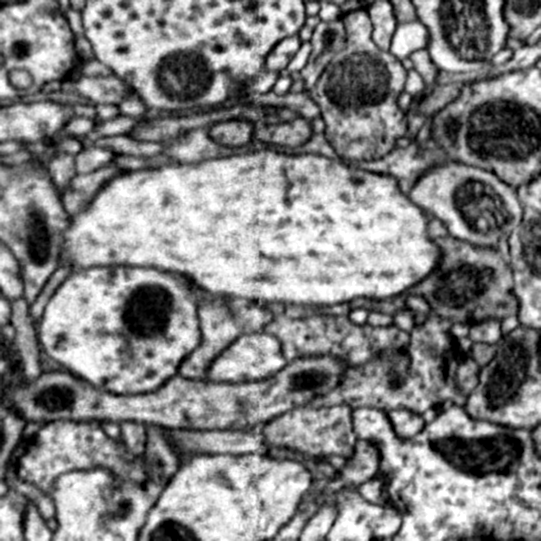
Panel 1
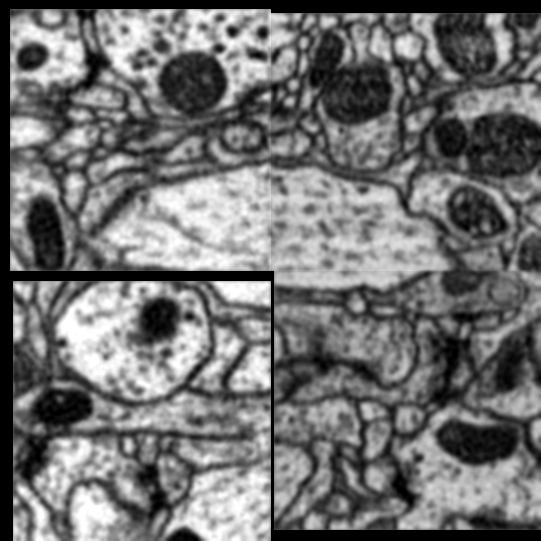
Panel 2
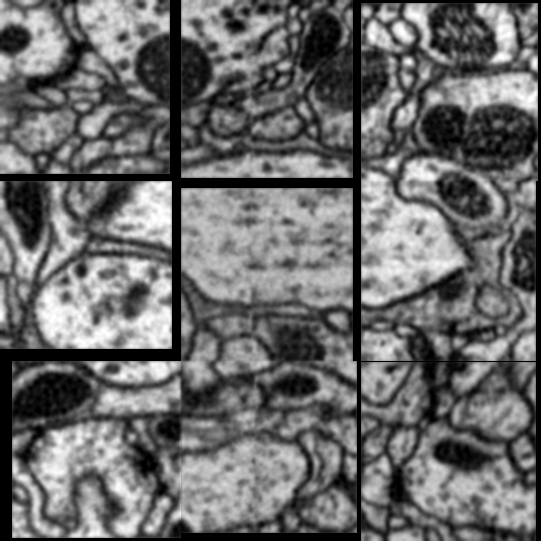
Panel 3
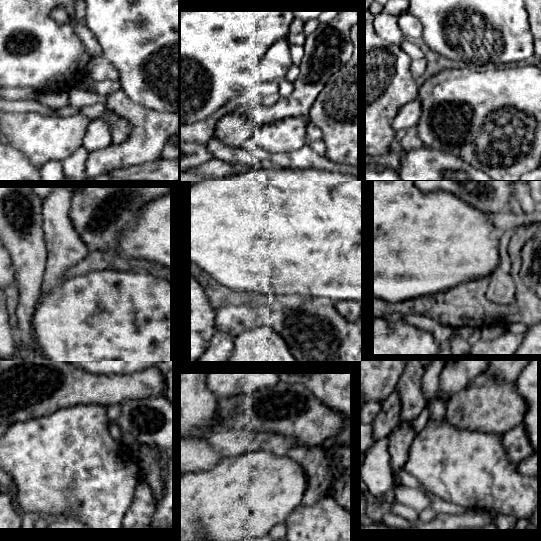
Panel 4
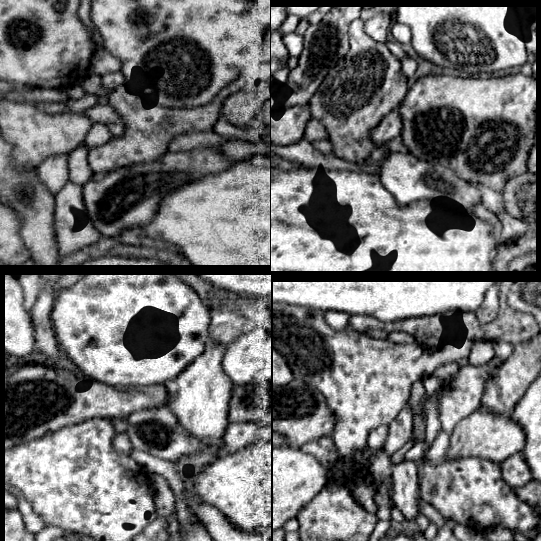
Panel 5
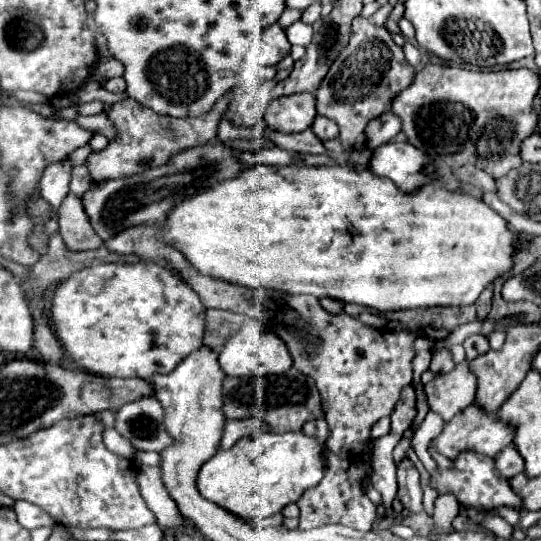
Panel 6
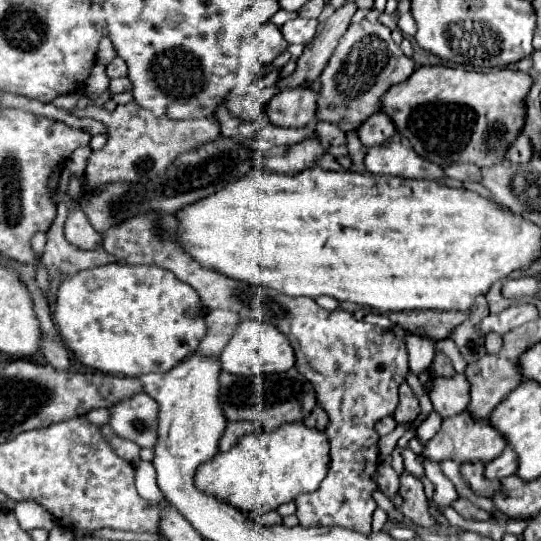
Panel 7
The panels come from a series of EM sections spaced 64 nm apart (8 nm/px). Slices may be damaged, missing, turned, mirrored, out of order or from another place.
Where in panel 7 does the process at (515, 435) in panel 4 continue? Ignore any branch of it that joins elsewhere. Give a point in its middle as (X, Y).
(503, 467)

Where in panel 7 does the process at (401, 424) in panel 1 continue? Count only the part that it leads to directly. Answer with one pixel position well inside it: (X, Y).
(415, 505)

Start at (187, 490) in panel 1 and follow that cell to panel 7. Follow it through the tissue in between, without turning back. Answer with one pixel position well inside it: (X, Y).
(267, 469)

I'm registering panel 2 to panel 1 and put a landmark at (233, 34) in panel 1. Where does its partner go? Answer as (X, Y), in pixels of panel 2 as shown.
(242, 43)

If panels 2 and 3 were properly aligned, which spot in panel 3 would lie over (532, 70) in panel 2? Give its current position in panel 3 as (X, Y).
(529, 59)

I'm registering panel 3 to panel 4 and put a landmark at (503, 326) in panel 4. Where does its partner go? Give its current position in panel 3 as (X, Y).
(485, 334)

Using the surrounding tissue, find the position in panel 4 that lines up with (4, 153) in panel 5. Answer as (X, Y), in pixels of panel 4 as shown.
(3, 158)

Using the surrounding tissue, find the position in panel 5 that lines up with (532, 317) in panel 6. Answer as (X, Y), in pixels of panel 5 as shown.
(534, 328)

